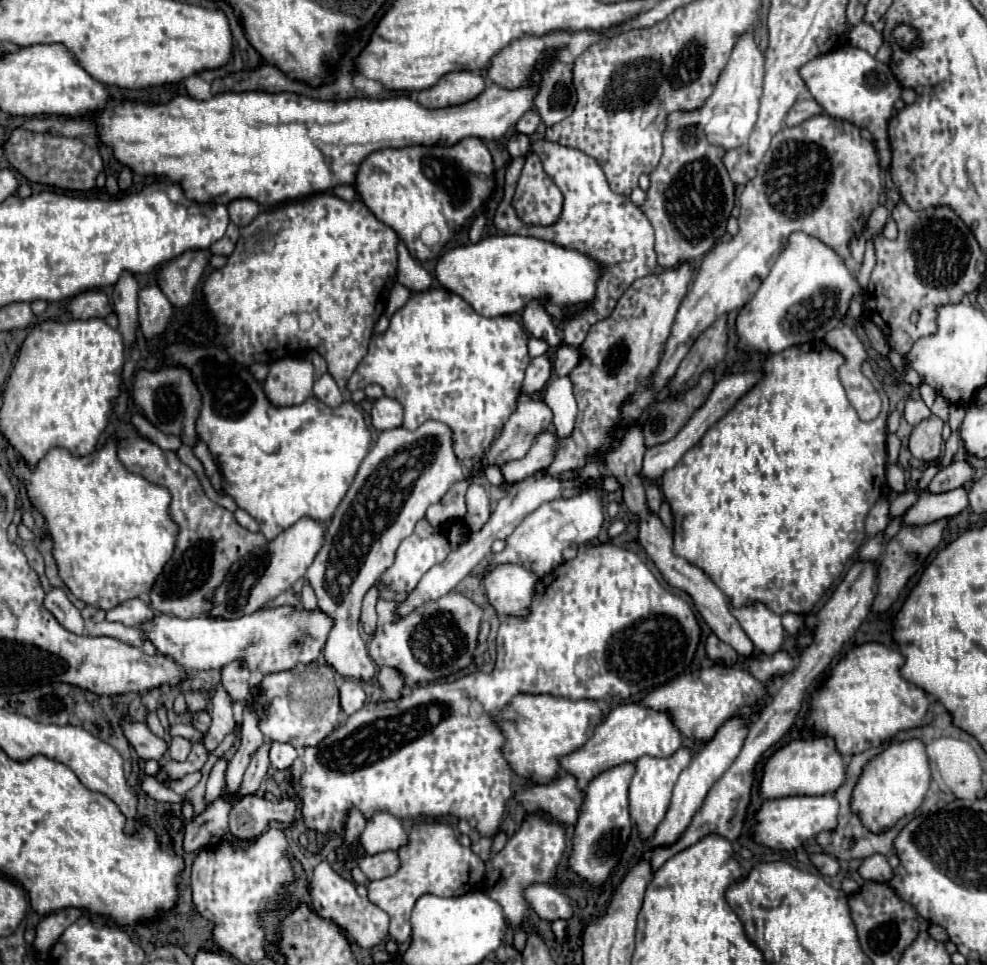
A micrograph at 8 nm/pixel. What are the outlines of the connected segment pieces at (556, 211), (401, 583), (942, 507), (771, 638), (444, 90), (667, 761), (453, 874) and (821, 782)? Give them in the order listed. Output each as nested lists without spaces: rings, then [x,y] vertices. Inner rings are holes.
[[[527,158],[517,190],[513,196],[513,208],[525,224],[555,224],[561,214],[563,194],[547,178],[537,158]]]
[[[421,520],[415,526],[415,532],[401,542],[395,564],[379,580],[393,592],[411,592],[423,574],[431,566],[443,562],[449,552],[445,536],[429,530],[429,522]]]
[[[955,488],[943,494],[921,492],[919,500],[903,512],[901,524],[903,526],[917,526],[917,524],[931,524],[941,518],[953,518],[969,506],[967,490]]]
[[[753,602],[741,608],[733,608],[729,604],[729,610],[759,652],[775,654],[781,648],[783,634],[785,634],[781,626],[781,616],[771,612],[763,602]],[[769,616],[771,616],[771,626],[769,620],[765,620]]]
[[[459,70],[445,74],[443,78],[439,78],[437,84],[433,84],[427,90],[421,90],[417,100],[421,106],[427,108],[443,108],[443,106],[469,102],[471,98],[479,96],[483,90],[485,90],[483,76],[469,70]]]
[[[681,746],[671,758],[653,758],[653,756],[641,756],[635,762],[635,776],[629,786],[629,802],[631,802],[631,818],[635,820],[641,838],[651,838],[659,822],[665,818],[673,786],[681,774],[683,768],[689,766],[691,760],[691,750]]]
[[[439,820],[411,822],[407,830],[407,846],[401,846],[397,850],[397,856],[401,860],[401,866],[395,874],[367,884],[369,900],[385,910],[391,918],[389,936],[395,942],[407,942],[411,938],[411,910],[423,894],[463,896],[473,890],[475,882],[477,888],[483,882],[485,862],[471,848],[461,846],[455,830]]]
[[[831,738],[793,740],[773,752],[765,762],[759,794],[761,798],[783,798],[791,794],[833,794],[843,784],[843,780],[845,760],[835,750],[835,742]]]

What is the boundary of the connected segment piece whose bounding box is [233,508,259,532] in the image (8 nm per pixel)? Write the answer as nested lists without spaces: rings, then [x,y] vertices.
[[[237,508],[237,510],[233,512],[233,516],[235,516],[235,520],[237,520],[243,528],[247,528],[247,530],[251,530],[251,532],[259,532],[259,524],[257,524],[245,510]]]

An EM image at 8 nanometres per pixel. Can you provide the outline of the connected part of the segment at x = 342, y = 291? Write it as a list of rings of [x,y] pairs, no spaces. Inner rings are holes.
[[[313,194],[313,196],[307,196],[307,198],[301,198],[301,200],[293,200],[293,202],[285,202],[285,204],[279,204],[275,208],[267,208],[263,210],[249,226],[243,226],[241,228],[241,236],[237,240],[237,246],[235,246],[235,252],[227,258],[227,264],[221,268],[221,270],[215,270],[205,286],[203,286],[203,292],[205,292],[205,302],[209,306],[209,310],[213,312],[213,318],[217,322],[217,342],[223,342],[227,346],[227,352],[241,364],[253,364],[253,362],[263,362],[263,364],[271,364],[275,360],[281,360],[281,358],[287,358],[287,354],[293,354],[297,350],[317,350],[325,360],[327,360],[327,366],[329,366],[329,374],[335,378],[335,382],[339,384],[341,390],[345,390],[345,384],[349,380],[349,376],[355,372],[355,368],[359,366],[359,362],[363,360],[363,356],[367,354],[367,346],[369,346],[369,340],[373,336],[373,326],[375,322],[379,320],[379,316],[385,312],[385,302],[387,302],[387,296],[391,292],[391,286],[395,282],[395,274],[397,274],[397,244],[399,244],[399,236],[389,228],[385,226],[383,222],[379,222],[363,202],[359,200],[353,200],[353,202],[347,202],[343,198],[337,198],[335,194]],[[301,314],[309,314],[311,320],[313,320],[313,326],[311,328],[301,328],[299,324],[299,316]]]

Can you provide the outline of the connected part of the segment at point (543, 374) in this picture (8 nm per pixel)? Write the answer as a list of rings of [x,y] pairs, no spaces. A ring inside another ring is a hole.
[[[551,348],[547,354],[539,356],[539,358],[533,358],[529,368],[527,368],[527,380],[523,380],[523,388],[521,388],[521,394],[527,394],[527,396],[535,396],[537,392],[541,392],[545,388],[545,384],[549,382],[551,378],[551,364],[549,364],[549,356],[555,354],[557,348]]]

